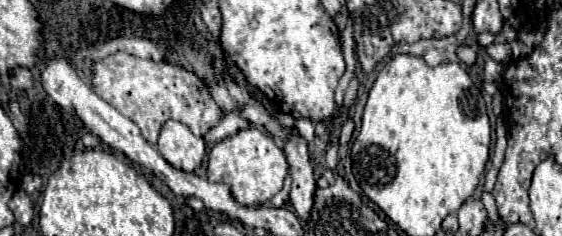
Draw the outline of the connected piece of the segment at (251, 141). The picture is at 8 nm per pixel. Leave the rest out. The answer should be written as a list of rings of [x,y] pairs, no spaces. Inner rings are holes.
[[[255,126],[239,130],[235,136],[217,142],[209,152],[207,178],[211,182],[229,184],[231,192],[235,194],[235,200],[245,206],[259,206],[271,200],[283,188],[287,172],[289,166],[283,150],[273,142],[273,138],[267,132]]]

